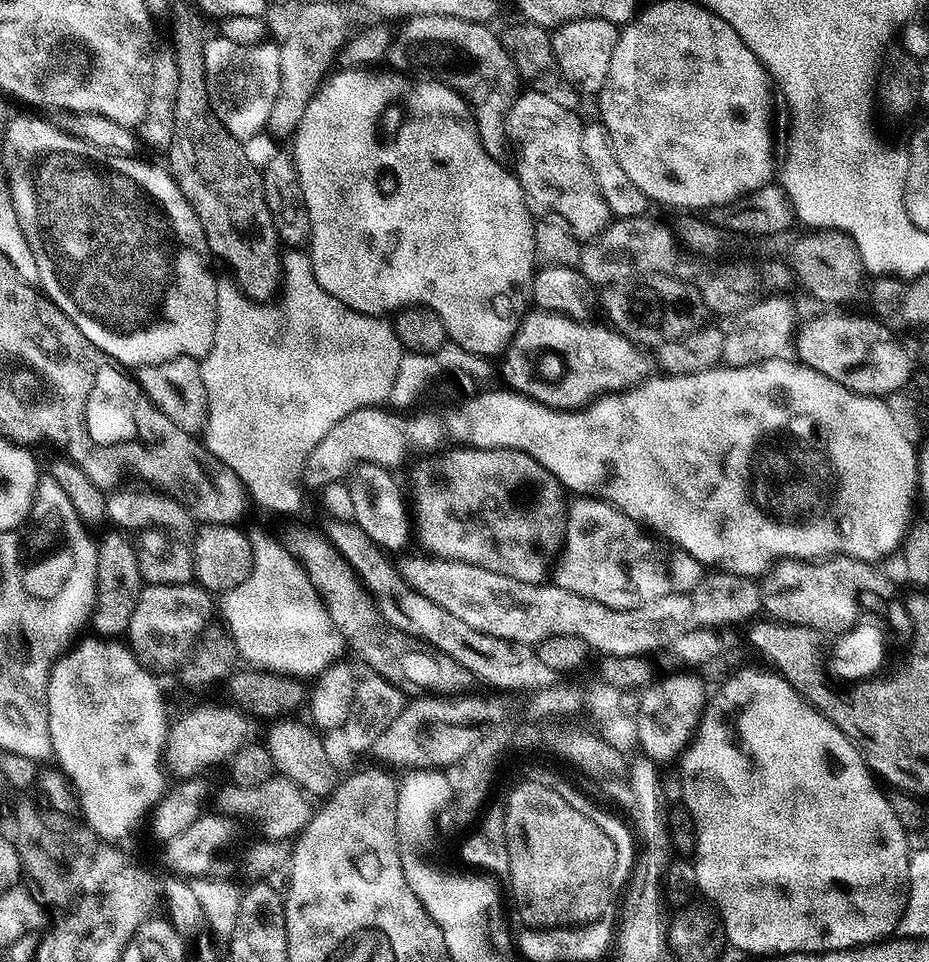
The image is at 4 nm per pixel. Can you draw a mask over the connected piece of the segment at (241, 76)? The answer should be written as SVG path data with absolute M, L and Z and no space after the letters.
M219 38L209 39L206 46L206 90L212 103L214 114L242 142L248 142L251 136L256 136L267 129L270 110L280 90L280 45L265 42L254 46L238 46L238 42L230 42Z

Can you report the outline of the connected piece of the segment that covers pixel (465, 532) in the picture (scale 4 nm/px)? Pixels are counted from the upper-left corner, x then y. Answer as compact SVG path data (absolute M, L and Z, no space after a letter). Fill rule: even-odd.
M463 446L455 447L452 451L454 452L445 451L443 454L440 454L445 454L445 456L437 455L435 458L425 459L428 461L426 461L425 464L417 470L416 477L414 477L412 480L412 496L414 499L416 499L416 512L414 508L415 535L416 532L418 535L420 535L421 542L429 548L425 549L427 549L427 551L431 553L433 557L447 558L450 560L466 560L471 564L482 564L486 570L497 572L503 576L515 576L517 580L521 580L522 582L530 582L531 584L541 583L541 581L545 579L546 568L544 572L544 556L542 553L536 550L536 532L538 528L542 532L546 531L548 526L552 525L554 522L556 522L556 525L558 526L563 525L566 514L564 511L564 501L562 502L562 498L563 496L566 496L565 489L557 480L555 480L555 478L551 476L550 473L548 473L544 466L539 464L539 462L536 461L528 452L517 452L516 450L510 450L509 448L499 448L493 452L485 452L477 448L466 448ZM527 487L536 488L536 505L534 505L532 508L534 513L532 513L531 516L529 516L529 514L526 512L522 513L521 516L505 516L506 512L502 508L501 503L504 501L510 501L512 498L511 495L515 492L516 488L518 491L522 492Z

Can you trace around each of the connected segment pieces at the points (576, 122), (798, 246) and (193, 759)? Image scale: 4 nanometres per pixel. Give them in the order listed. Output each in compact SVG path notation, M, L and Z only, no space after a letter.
M524 91L508 111L508 142L514 156L516 152L516 180L533 209L545 208L545 213L565 220L580 241L590 240L608 227L610 213L586 166L586 158L582 158L581 122L575 111L567 112L547 91Z
M818 230L808 235L812 236L801 235L790 248L790 267L795 283L800 283L824 306L850 303L859 294L866 279L864 264L851 238L835 230Z
M200 704L185 716L177 720L175 717L168 729L168 745L164 748L166 768L173 777L187 778L207 773L207 768L216 762L227 761L249 739L249 717L239 707L229 704Z

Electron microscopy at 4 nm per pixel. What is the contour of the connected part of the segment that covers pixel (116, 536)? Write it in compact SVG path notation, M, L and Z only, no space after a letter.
M111 530L99 537L96 545L96 605L92 607L90 624L104 638L120 638L127 633L134 606L138 606L138 594L146 581L140 572L140 554L131 535L120 530Z

